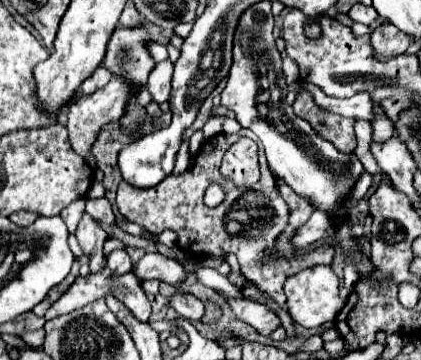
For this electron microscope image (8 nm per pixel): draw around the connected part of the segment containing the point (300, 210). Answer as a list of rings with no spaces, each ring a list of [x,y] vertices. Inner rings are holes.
[[[277,175],[275,177],[275,183],[277,183],[277,189],[281,193],[281,197],[285,199],[287,205],[291,205],[291,217],[289,217],[289,225],[293,225],[295,229],[303,227],[307,223],[307,219],[311,217],[311,213],[315,211],[313,203],[301,195],[297,195],[289,185],[283,183],[283,179],[279,179]]]

